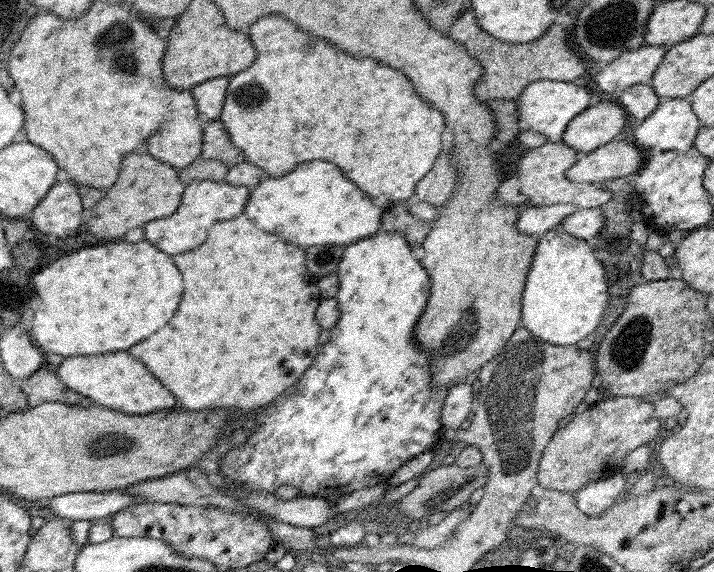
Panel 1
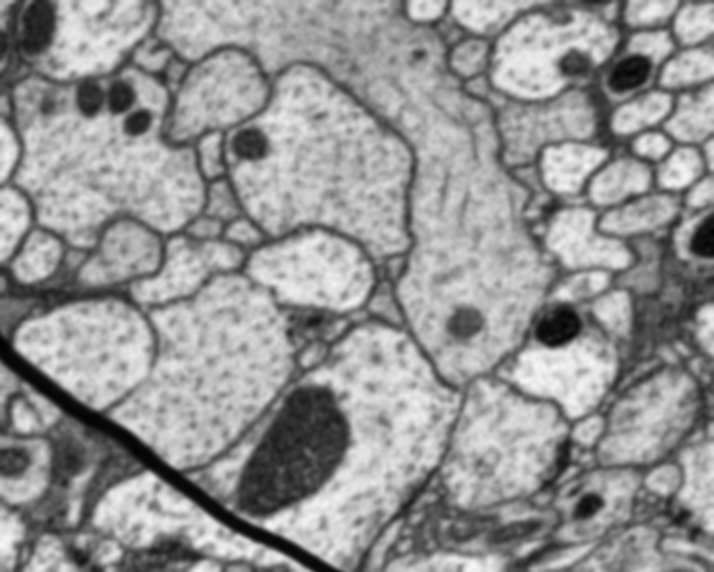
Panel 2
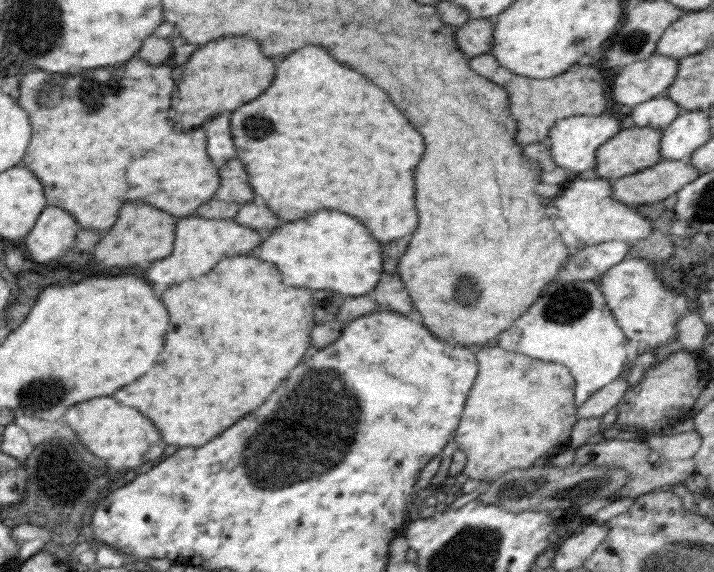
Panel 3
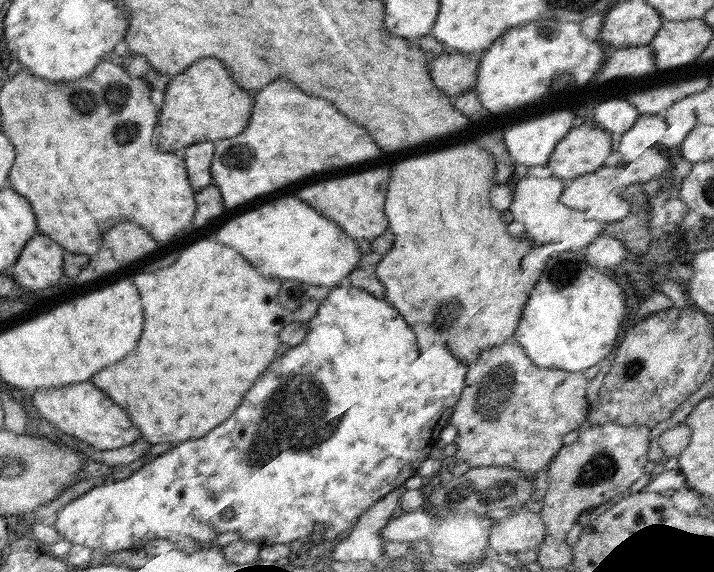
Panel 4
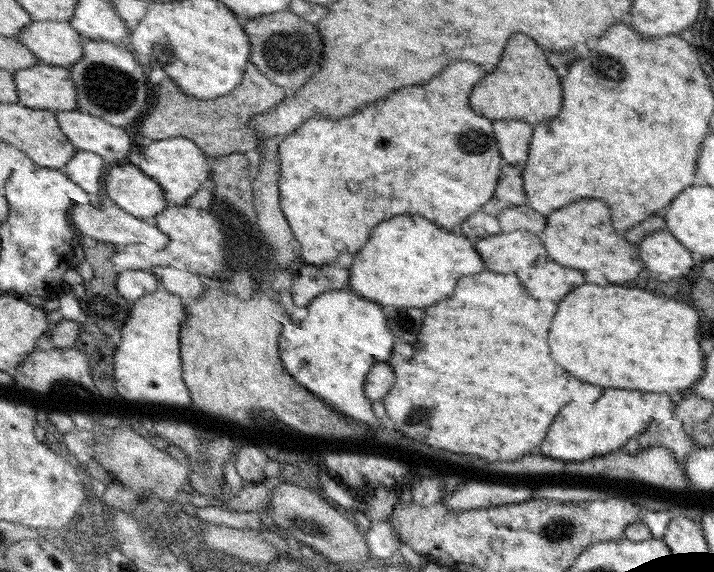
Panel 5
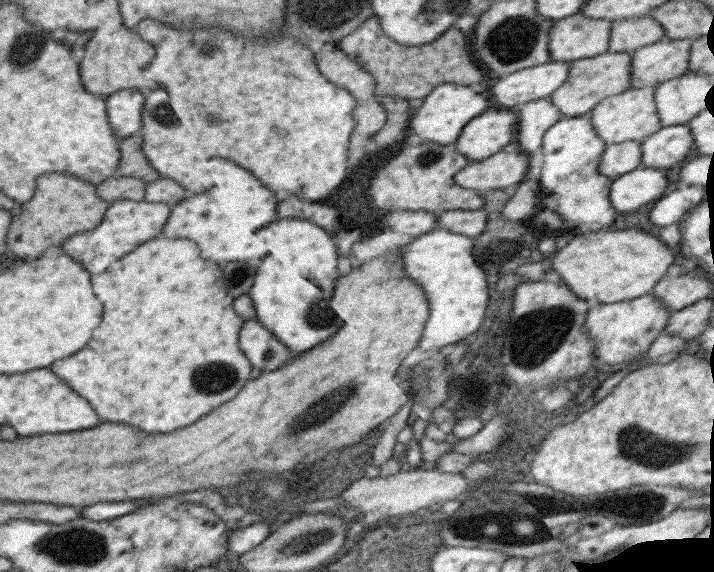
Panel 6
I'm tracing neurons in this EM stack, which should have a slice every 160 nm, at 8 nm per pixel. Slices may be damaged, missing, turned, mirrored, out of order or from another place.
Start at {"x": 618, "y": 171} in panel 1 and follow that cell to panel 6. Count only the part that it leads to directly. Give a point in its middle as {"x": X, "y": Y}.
{"x": 507, "y": 168}

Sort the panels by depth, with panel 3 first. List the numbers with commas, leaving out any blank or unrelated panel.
3, 2, 4, 1, 5, 6

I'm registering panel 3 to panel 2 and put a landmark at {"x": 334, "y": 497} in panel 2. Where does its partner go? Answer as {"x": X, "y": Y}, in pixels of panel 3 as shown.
{"x": 347, "y": 471}

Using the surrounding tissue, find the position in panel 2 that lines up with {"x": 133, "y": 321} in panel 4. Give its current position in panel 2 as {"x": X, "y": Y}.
{"x": 142, "y": 353}

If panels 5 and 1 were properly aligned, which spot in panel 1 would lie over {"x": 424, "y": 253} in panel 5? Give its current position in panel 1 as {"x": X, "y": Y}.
{"x": 297, "y": 194}

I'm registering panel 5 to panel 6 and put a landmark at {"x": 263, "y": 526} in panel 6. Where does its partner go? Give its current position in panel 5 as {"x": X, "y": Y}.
{"x": 384, "y": 520}

